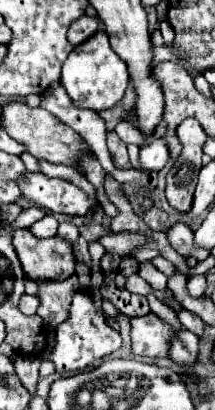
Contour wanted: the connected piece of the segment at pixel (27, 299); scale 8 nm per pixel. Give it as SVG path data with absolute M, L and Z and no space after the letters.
M24 294L20 300L20 312L26 316L32 316L32 314L36 314L36 310L38 310L38 298Z

